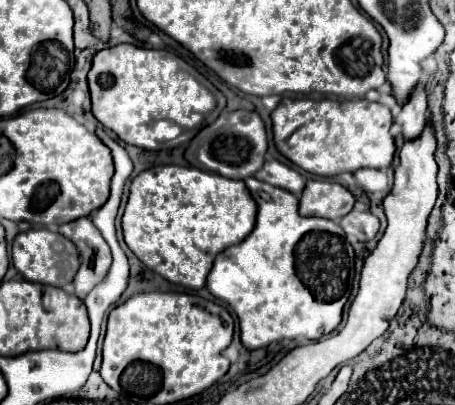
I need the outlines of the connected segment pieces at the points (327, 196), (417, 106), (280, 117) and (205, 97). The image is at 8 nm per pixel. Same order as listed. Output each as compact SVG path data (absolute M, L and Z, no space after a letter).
M308 181L300 195L300 215L302 217L324 217L338 219L348 215L354 207L354 195L340 183L328 181Z
M420 83L412 91L412 97L400 105L400 113L396 119L402 121L404 127L404 139L414 139L420 135L424 121L426 121L426 109L428 109L428 95L426 95L426 85Z
M284 97L280 105L272 111L272 133L276 149L290 159L294 165L304 171L320 177L336 177L340 173L354 173L358 169L384 169L394 159L394 137L390 135L392 115L390 109L380 103L370 103L366 99L360 101L310 101L310 99L290 99Z
M116 45L102 49L94 55L92 69L88 73L90 97L92 97L92 113L106 127L112 129L124 143L160 151L172 149L188 143L204 125L210 123L210 115L216 109L216 97L212 93L214 85L198 73L192 65L168 51L146 49L138 45Z

